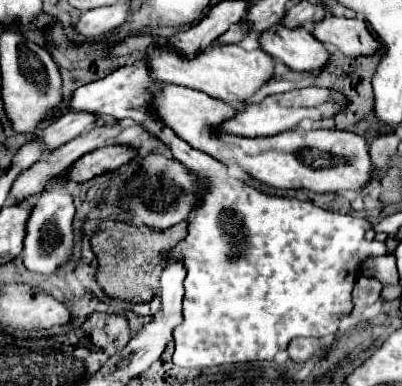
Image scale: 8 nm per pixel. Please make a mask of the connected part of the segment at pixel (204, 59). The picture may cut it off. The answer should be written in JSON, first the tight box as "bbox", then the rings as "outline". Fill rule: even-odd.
{"bbox":[111,35,275,101],"outline":[[[143,35],[143,37],[129,37],[127,41],[115,45],[111,49],[111,55],[131,55],[131,53],[143,53],[147,51],[149,59],[149,69],[151,75],[161,81],[161,83],[179,83],[203,93],[209,93],[215,99],[221,101],[249,101],[269,79],[275,77],[275,61],[271,55],[267,55],[263,49],[255,51],[245,51],[239,45],[213,45],[209,51],[201,51],[195,59],[187,61],[183,57],[177,57],[175,53],[161,49],[153,43],[153,37]]]}

